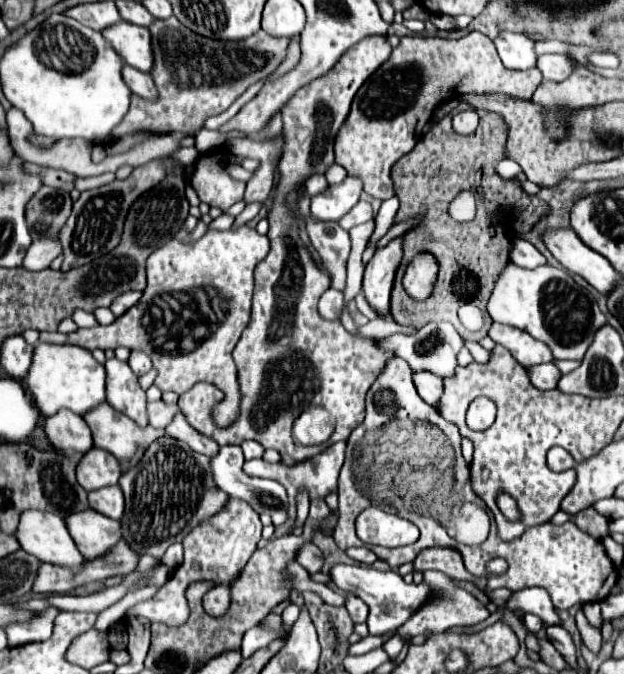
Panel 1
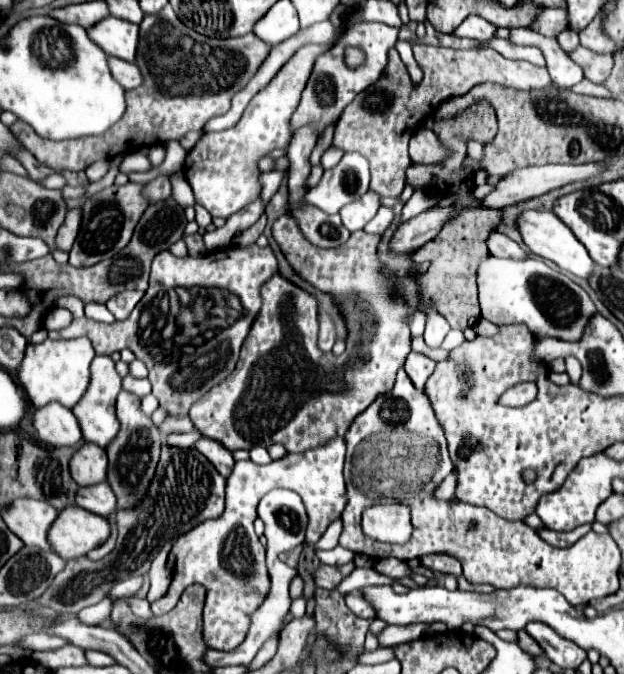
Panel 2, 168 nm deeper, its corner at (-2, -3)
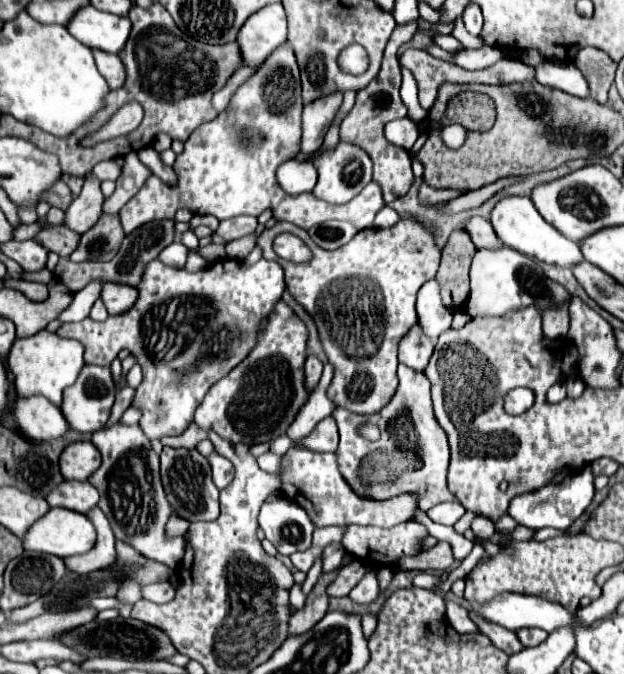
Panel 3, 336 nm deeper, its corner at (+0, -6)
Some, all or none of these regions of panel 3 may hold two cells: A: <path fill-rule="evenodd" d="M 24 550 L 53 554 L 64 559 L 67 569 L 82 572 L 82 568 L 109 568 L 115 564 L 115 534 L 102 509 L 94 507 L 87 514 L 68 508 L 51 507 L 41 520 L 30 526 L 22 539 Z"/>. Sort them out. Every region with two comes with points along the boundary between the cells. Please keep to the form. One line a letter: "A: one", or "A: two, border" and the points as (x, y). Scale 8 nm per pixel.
A: two, border (86, 515), (95, 528), (96, 540), (94, 545), (84, 553), (67, 555), (62, 558)

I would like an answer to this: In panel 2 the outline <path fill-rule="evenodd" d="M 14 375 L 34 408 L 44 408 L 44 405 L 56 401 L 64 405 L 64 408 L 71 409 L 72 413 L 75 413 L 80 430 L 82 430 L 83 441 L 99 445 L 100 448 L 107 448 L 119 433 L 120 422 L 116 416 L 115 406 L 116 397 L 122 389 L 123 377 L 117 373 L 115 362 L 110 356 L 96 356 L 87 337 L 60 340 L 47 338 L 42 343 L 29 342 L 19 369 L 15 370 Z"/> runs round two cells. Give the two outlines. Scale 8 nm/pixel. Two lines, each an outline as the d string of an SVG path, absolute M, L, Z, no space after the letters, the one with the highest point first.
M87 337L75 339L45 339L42 343L29 342L19 369L14 375L25 396L34 408L56 401L64 408L73 409L87 393L90 384L90 364L96 353Z
M106 355L94 356L90 364L90 384L87 393L80 398L79 404L72 409L75 413L80 430L82 430L83 441L99 445L100 448L107 448L111 441L119 433L120 422L116 416L116 397L122 389L123 377L117 373L115 362Z

